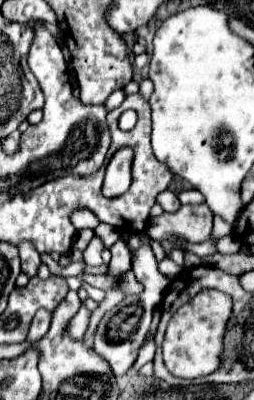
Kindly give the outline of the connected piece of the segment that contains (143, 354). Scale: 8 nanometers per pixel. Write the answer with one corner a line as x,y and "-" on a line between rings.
155,333
143,344
140,348
136,361
133,364
133,370
139,372
139,370
148,362
152,361
155,356
156,346
154,342

